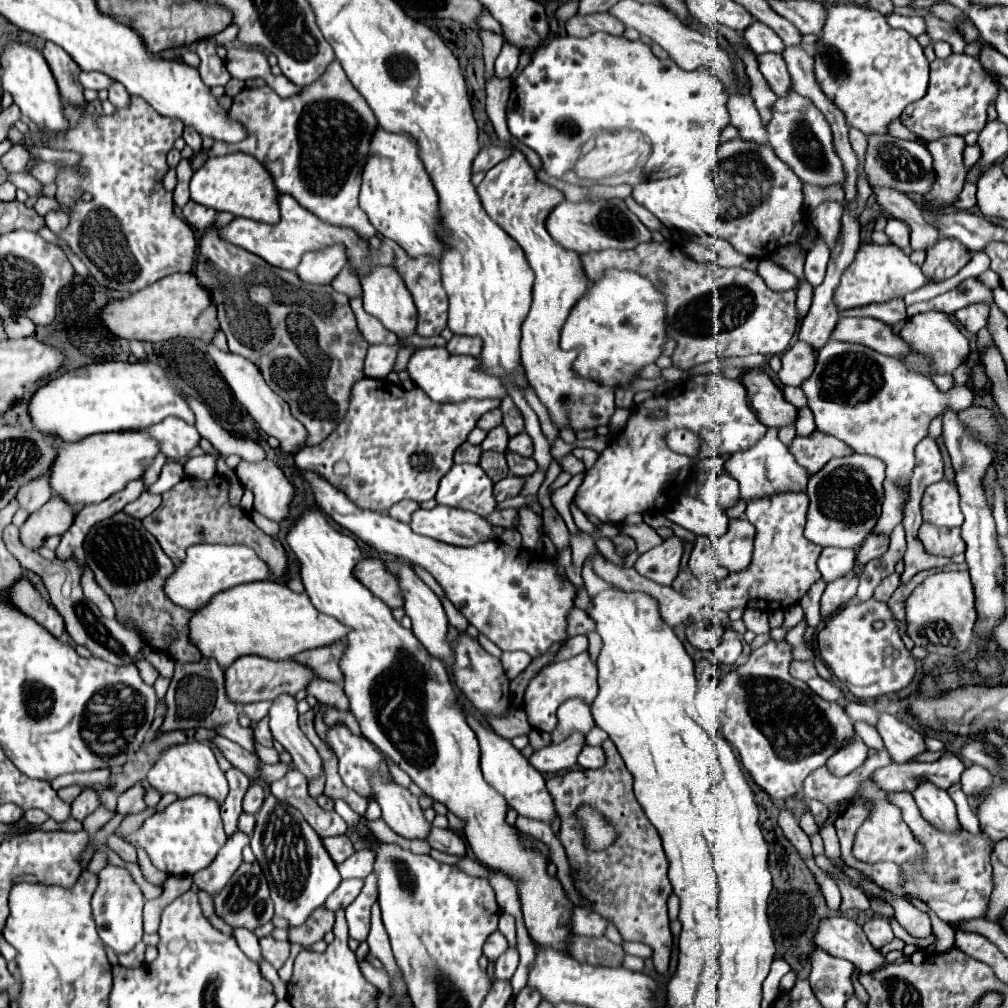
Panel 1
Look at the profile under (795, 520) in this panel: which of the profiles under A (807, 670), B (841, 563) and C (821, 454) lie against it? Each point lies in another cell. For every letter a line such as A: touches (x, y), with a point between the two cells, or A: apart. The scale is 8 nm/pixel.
A: apart
B: touches (816, 564)
C: apart

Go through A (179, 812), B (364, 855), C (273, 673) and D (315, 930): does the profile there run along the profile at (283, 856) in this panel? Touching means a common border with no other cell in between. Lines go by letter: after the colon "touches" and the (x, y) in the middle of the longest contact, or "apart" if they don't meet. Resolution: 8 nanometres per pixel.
A: apart
B: touches (338, 872)
C: apart
D: touches (307, 917)

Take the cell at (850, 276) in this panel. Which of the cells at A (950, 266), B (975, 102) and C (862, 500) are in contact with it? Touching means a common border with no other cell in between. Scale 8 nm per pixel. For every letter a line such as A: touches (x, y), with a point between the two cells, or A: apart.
A: touches (925, 274)
B: apart
C: apart

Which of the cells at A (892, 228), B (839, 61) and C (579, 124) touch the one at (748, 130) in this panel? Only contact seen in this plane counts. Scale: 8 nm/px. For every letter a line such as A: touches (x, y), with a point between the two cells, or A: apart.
A: apart
B: apart
C: touches (727, 109)

